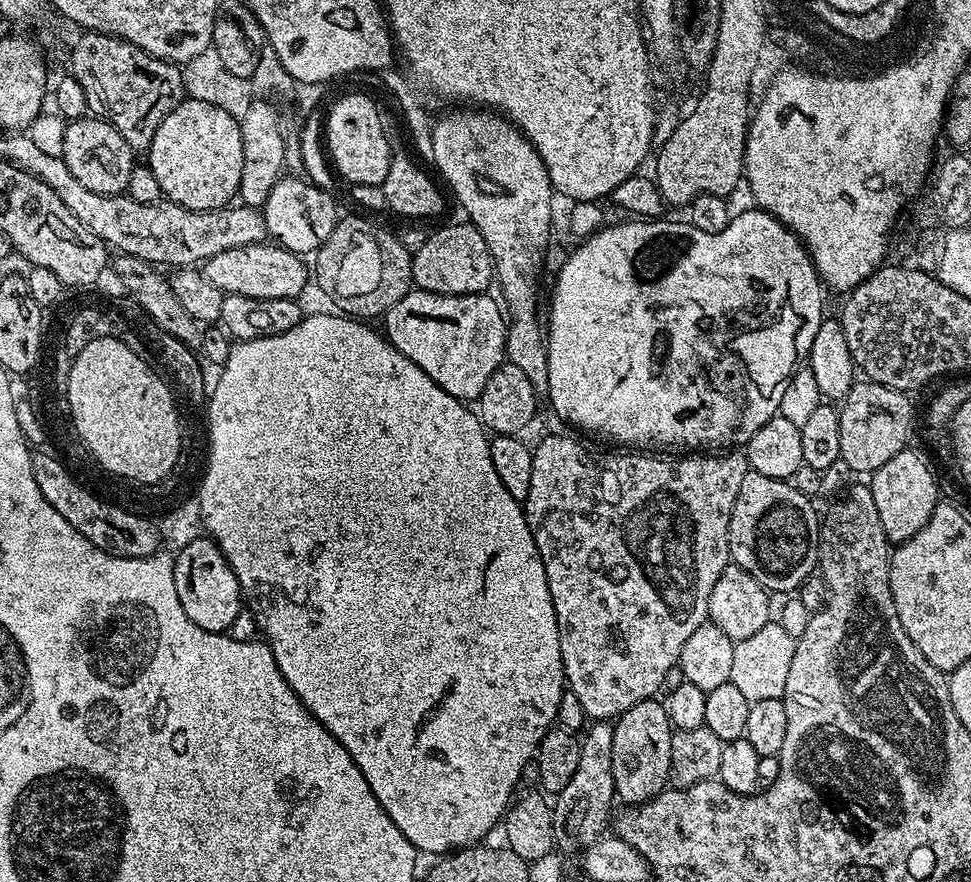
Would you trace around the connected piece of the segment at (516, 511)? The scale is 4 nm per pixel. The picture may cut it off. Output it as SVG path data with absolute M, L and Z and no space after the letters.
M324 312L321 316L305 315L286 334L274 334L270 338L258 338L257 340L241 340L233 343L232 353L228 355L228 360L220 369L220 381L217 388L220 392L213 396L209 405L213 410L213 467L212 472L207 474L208 485L204 489L204 494L200 497L201 521L206 529L207 535L216 541L216 545L222 550L222 554L228 560L228 565L234 570L234 574L240 583L240 594L243 603L253 612L257 619L257 626L262 633L263 639L271 648L274 658L278 662L278 668L286 678L286 682L298 694L298 698L318 718L326 730L334 737L337 744L340 744L348 753L350 758L362 770L366 782L370 782L370 790L374 790L374 798L390 814L394 826L406 834L413 846L421 853L448 854L453 850L459 850L469 846L476 846L483 841L488 831L498 823L501 823L502 817L507 813L510 805L513 803L514 795L512 791L516 788L516 783L520 780L520 775L524 772L524 767L533 763L536 751L540 748L540 743L549 728L553 727L554 718L558 714L562 688L562 650L558 642L558 622L554 614L554 602L550 598L550 586L546 582L546 570L542 566L542 558L536 549L536 543L532 537L530 526L524 517L524 509L521 501L510 498L506 486L502 486L498 474L494 471L494 462L490 462L490 439L489 433L483 424L480 423L480 417L475 411L472 412L467 403L462 400L456 400L442 386L438 386L433 380L423 372L417 364L410 362L406 354L397 350L390 341L387 340L379 331L367 328L367 323L359 319Z

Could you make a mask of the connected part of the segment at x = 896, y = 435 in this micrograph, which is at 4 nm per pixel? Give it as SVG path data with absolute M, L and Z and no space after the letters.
M869 380L861 381L853 381L850 390L839 405L838 430L841 431L839 454L840 458L848 464L851 473L868 476L884 466L890 458L894 458L894 455L900 453L904 447L907 447L914 418L914 408L910 402L911 397L907 393L882 386L881 383L874 383Z

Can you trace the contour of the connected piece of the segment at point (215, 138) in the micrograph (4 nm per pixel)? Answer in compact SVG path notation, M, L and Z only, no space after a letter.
M189 98L174 106L174 110L170 110L166 118L162 118L162 126L158 126L158 131L154 134L154 142L148 147L146 163L150 170L154 170L154 178L158 178L161 193L171 203L199 212L213 212L215 208L225 207L231 201L228 199L237 195L243 168L240 123L241 121L236 120L217 105Z

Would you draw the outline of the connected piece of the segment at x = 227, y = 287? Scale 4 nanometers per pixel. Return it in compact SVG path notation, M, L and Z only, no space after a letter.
M261 242L234 246L234 250L222 250L222 254L214 254L214 258L203 261L202 271L216 288L222 289L227 295L242 294L246 298L296 298L300 291L310 284L310 268L303 264L301 257L275 242Z

